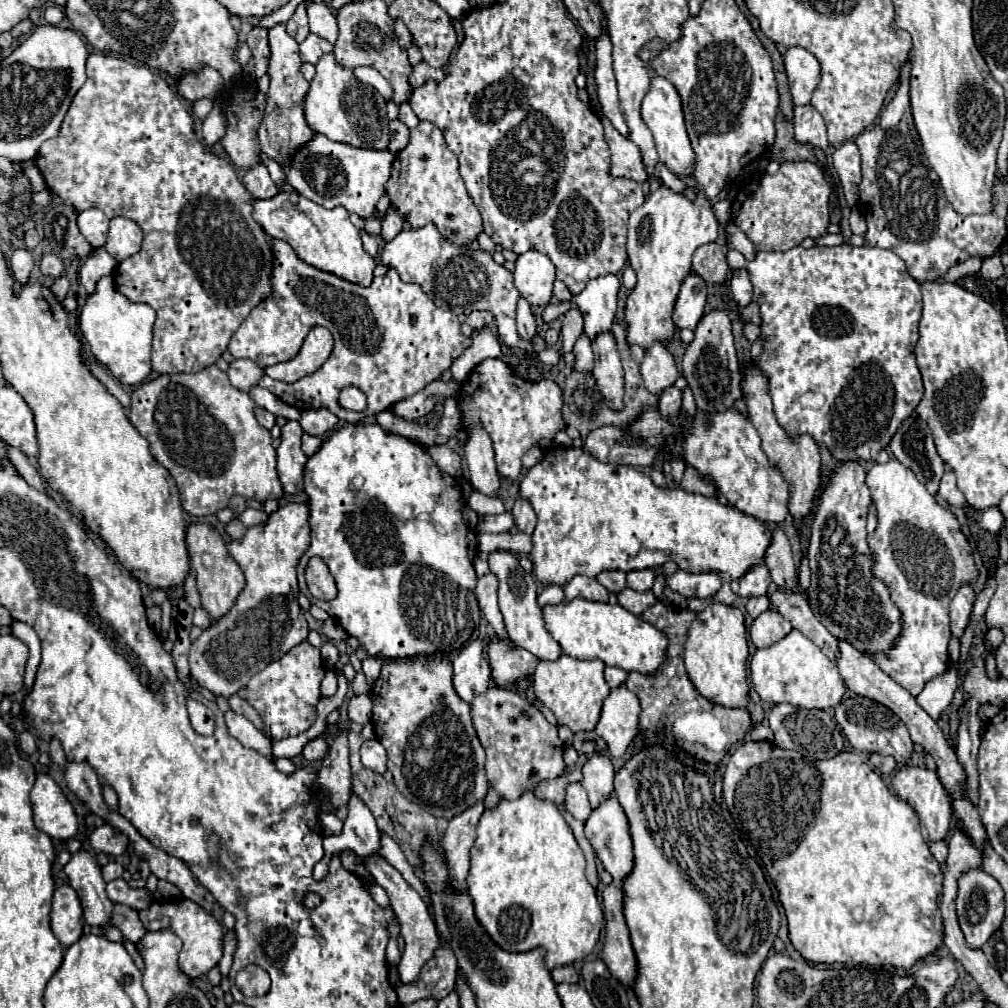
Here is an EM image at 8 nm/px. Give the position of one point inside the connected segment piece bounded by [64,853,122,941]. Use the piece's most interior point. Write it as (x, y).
(82, 870)

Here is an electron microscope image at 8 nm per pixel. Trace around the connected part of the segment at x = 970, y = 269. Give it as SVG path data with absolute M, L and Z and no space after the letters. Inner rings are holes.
M970 257L966 261L950 268L948 272L937 279L938 283L956 282L958 279L977 273L985 258Z

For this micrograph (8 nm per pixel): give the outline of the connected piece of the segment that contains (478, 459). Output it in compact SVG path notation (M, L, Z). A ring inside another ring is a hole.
M480 425L470 429L470 437L464 447L464 455L466 455L472 487L484 493L486 497L496 497L502 481L500 481L500 473L496 471L492 441Z

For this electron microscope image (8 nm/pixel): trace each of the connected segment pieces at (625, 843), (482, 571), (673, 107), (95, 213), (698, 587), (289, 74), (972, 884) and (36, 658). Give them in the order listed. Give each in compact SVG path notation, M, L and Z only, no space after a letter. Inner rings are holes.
M614 793L598 809L594 809L592 815L588 817L588 821L586 821L586 837L592 843L598 859L604 865L604 869L612 875L614 883L622 883L630 875L630 871L634 869L634 849L632 849L632 837L630 837L630 831L628 831L626 813L620 807Z
M478 552L474 558L473 566L478 577L481 577L489 573L488 566L488 554L483 552Z
M652 77L650 81L650 91L644 97L642 103L642 119L648 125L648 129L654 135L656 141L656 149L660 155L660 161L674 173L680 177L692 177L694 173L694 149L690 145L688 133L686 133L686 125L684 125L684 115L682 115L682 103L680 103L680 95L678 91L672 87L672 83L668 83L664 77Z
M86 209L78 215L78 227L88 243L98 249L106 243L108 233L108 217L100 209Z
M676 569L672 575L664 575L664 581L672 591L678 591L688 599L690 597L708 599L720 589L720 575L712 571L688 573L684 569Z
M276 25L268 29L270 35L270 89L268 89L268 103L266 103L266 113L262 119L262 125L258 129L258 139L262 153L280 167L286 167L292 161L292 155L314 137L314 131L308 127L304 119L304 97L308 93L310 83L300 75L300 55L298 55L298 43L286 33L286 25Z
M970 869L958 877L958 899L956 899L956 913L970 947L982 947L1002 925L1004 919L1004 891L1000 883L988 875L984 869Z
M20 621L12 623L12 635L18 637L20 641L24 641L28 645L28 649L30 649L28 663L26 663L26 675L24 675L24 685L30 689L34 685L36 669L38 669L38 663L40 663L40 639L38 639L36 631L30 625L20 623Z

